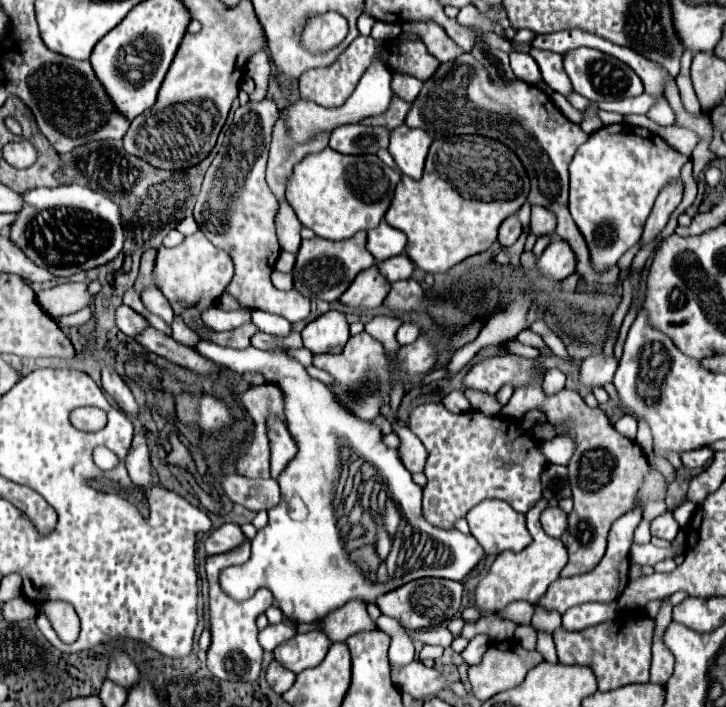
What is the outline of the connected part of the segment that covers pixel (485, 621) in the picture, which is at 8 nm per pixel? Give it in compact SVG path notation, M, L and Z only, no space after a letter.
M482 615L476 623L466 623L462 629L462 637L472 639L478 633L486 633L492 641L508 641L514 637L514 629L518 625L508 619L498 619L494 615Z

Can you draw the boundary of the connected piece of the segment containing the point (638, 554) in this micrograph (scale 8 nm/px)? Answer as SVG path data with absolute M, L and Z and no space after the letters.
M634 543L632 545L632 561L634 563L640 563L640 565L654 565L654 561L658 563L660 559L664 557L670 557L674 559L676 557L676 551L670 547L670 549L658 549L654 547L652 543Z

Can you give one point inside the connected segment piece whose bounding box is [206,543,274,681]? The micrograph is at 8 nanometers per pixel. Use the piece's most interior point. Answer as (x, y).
(235, 655)

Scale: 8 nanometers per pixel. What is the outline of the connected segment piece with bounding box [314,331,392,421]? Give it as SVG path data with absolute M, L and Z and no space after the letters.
M366 331L350 337L350 341L346 343L344 349L346 351L338 353L338 355L314 355L314 367L328 371L336 379L334 395L338 397L338 401L344 407L348 407L360 419L374 421L380 415L382 403L390 401L388 393L390 393L392 383L388 381L390 375L388 375L386 353L384 353L382 345L376 339L372 339Z

